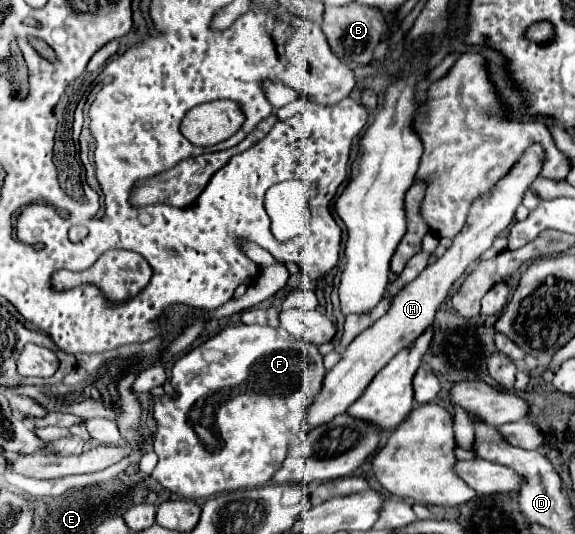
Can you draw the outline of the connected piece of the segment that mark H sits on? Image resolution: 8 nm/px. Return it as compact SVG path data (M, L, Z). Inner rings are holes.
M531 145L525 151L525 155L519 159L519 163L489 193L485 193L483 197L479 197L473 203L469 217L467 217L467 223L465 223L463 231L453 239L451 249L447 249L445 255L439 257L435 263L427 265L417 279L407 283L391 299L387 313L349 343L349 347L341 355L341 361L325 375L323 389L321 389L319 397L315 399L313 405L307 407L305 431L313 429L317 425L329 423L335 415L345 413L345 409L361 397L361 393L371 383L371 379L377 375L377 371L383 365L387 365L401 349L411 347L411 343L415 343L415 339L419 335L423 335L423 331L427 331L433 325L435 311L445 301L447 291L453 285L453 281L459 279L465 273L467 265L477 261L479 255L491 247L493 239L513 223L515 209L521 205L523 193L529 187L529 183L533 183L537 179L537 173L541 171L541 165L543 165L543 159L545 159L543 147Z

